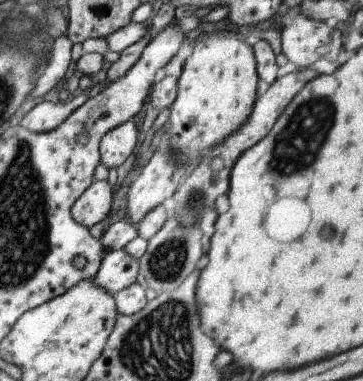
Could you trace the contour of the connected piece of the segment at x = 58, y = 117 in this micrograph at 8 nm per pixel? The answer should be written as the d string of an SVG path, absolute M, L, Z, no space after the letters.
M80 94L68 102L57 102L56 104L47 101L40 102L28 110L17 125L33 133L51 131L62 124L64 119L87 99L86 94Z

